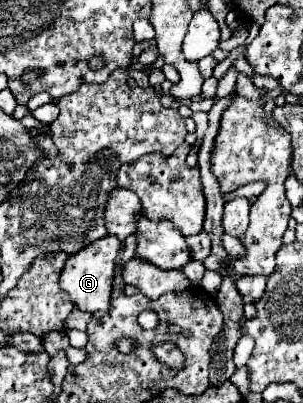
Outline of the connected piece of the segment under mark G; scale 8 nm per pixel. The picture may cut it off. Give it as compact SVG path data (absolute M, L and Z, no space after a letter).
M107 235L103 239L97 239L95 243L89 243L81 251L67 257L65 267L61 271L59 287L71 297L71 301L81 311L107 311L109 309L109 297L113 287L113 273L115 273L115 257L121 249L121 241L115 235Z

